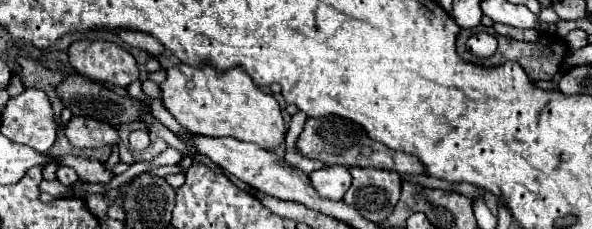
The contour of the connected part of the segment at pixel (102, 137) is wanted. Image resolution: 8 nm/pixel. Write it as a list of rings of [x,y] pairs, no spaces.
[[[74,117],[68,121],[64,127],[66,137],[74,147],[104,147],[104,145],[114,145],[120,141],[118,131],[102,121],[94,119],[84,119],[84,117]]]

